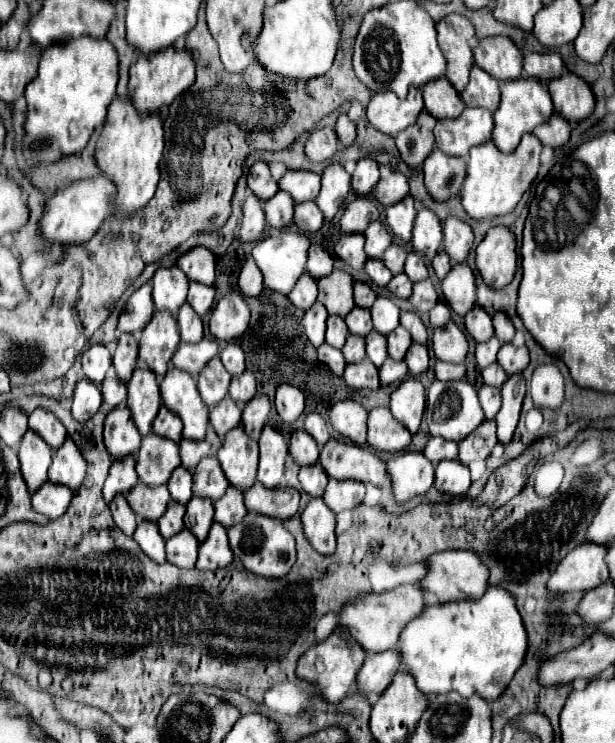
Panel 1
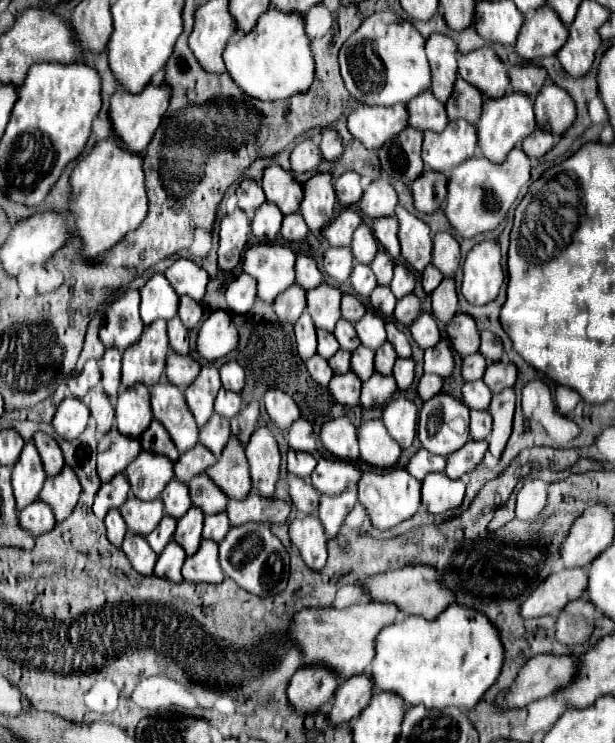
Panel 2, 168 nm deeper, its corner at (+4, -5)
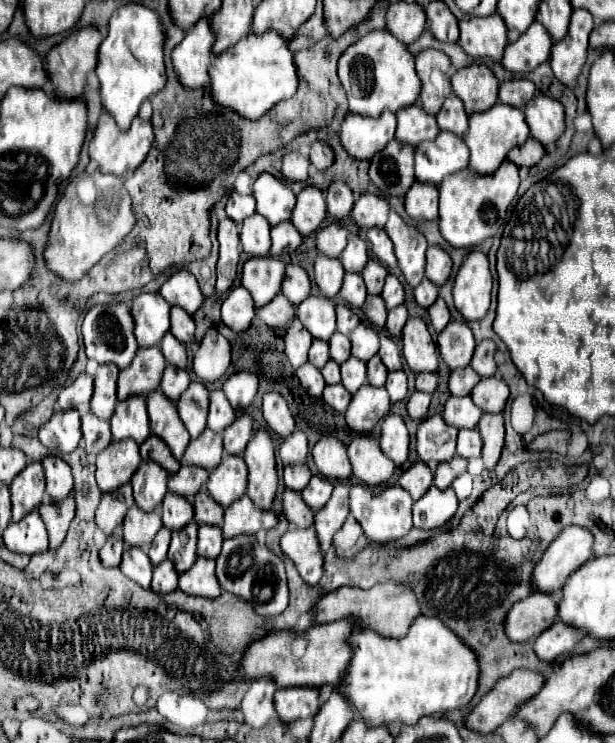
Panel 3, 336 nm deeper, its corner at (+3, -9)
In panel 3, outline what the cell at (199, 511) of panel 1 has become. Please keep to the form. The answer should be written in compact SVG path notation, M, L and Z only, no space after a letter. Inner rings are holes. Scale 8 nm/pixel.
M191 520L185 528L173 532L169 546L169 558L173 560L177 572L185 572L197 560L197 528L199 524Z

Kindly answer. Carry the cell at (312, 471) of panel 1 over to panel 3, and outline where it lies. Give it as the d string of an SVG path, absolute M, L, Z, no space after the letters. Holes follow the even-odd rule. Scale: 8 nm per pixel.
M287 488L283 492L283 512L285 512L287 520L291 522L291 526L295 526L295 528L309 528L309 526L313 526L315 512L305 504L301 494L295 492L295 490Z

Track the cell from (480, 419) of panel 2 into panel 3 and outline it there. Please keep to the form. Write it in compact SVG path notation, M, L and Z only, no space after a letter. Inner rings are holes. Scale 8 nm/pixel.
M471 428L471 430L461 430L459 438L457 438L457 456L463 458L479 458L481 456L481 434L479 430Z

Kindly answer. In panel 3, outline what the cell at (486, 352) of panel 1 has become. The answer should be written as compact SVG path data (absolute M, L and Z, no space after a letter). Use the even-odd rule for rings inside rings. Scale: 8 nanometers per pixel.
M457 368L451 372L451 378L449 378L449 390L453 396L467 396L475 384L481 380L481 376L471 368Z

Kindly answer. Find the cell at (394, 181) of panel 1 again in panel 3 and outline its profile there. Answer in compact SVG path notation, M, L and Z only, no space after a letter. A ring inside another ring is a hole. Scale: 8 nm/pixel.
M361 194L353 206L353 220L361 228L383 228L389 216L389 202L379 194Z

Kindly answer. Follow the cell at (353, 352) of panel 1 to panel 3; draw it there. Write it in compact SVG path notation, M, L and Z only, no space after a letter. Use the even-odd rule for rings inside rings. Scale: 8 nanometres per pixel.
M329 360L327 364L325 364L325 368L321 370L323 372L323 378L325 378L325 382L327 384L337 384L337 382L341 382L341 372L339 372L339 364L335 362L335 360Z

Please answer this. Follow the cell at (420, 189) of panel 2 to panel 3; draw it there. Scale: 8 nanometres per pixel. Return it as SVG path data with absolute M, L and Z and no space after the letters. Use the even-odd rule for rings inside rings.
M415 182L405 194L405 210L413 220L435 220L439 190L433 184Z

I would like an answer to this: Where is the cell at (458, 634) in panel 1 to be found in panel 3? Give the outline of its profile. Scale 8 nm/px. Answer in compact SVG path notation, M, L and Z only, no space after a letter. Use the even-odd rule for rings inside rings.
M419 616L407 636L403 638L385 638L377 634L377 630L363 630L353 634L353 660L343 678L343 694L349 702L359 710L359 714L371 724L381 726L389 722L417 724L423 716L435 712L449 712L465 708L477 692L479 686L479 656L473 648L469 648L461 636L457 636L451 628L447 628L439 618Z

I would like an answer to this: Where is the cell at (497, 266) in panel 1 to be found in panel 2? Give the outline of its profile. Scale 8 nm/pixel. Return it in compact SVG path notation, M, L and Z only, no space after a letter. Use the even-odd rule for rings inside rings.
M484 240L468 252L462 266L464 278L460 292L470 304L484 306L498 296L498 290L504 282L500 262L500 246L494 240Z

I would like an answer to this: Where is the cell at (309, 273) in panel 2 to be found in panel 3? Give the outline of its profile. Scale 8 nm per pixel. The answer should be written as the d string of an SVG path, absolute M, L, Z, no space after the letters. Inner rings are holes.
M289 264L287 272L285 272L285 280L283 280L283 290L281 290L295 306L301 304L309 292L311 292L311 280L305 272L305 268L301 268L299 264Z

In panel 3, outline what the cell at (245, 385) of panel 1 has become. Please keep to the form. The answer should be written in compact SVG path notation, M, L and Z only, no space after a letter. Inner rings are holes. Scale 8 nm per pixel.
M213 390L211 392L211 406L209 406L207 426L213 428L215 432L223 432L229 424L233 424L235 418L237 418L237 414L231 408L229 400L225 398L223 390Z

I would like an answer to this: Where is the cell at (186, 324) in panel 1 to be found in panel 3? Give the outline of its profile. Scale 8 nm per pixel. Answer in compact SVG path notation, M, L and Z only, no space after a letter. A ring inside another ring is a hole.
M167 332L161 340L161 350L163 350L163 356L169 364L177 366L177 368L185 368L187 364L187 352L185 352L185 346L183 342L179 342L171 332Z

